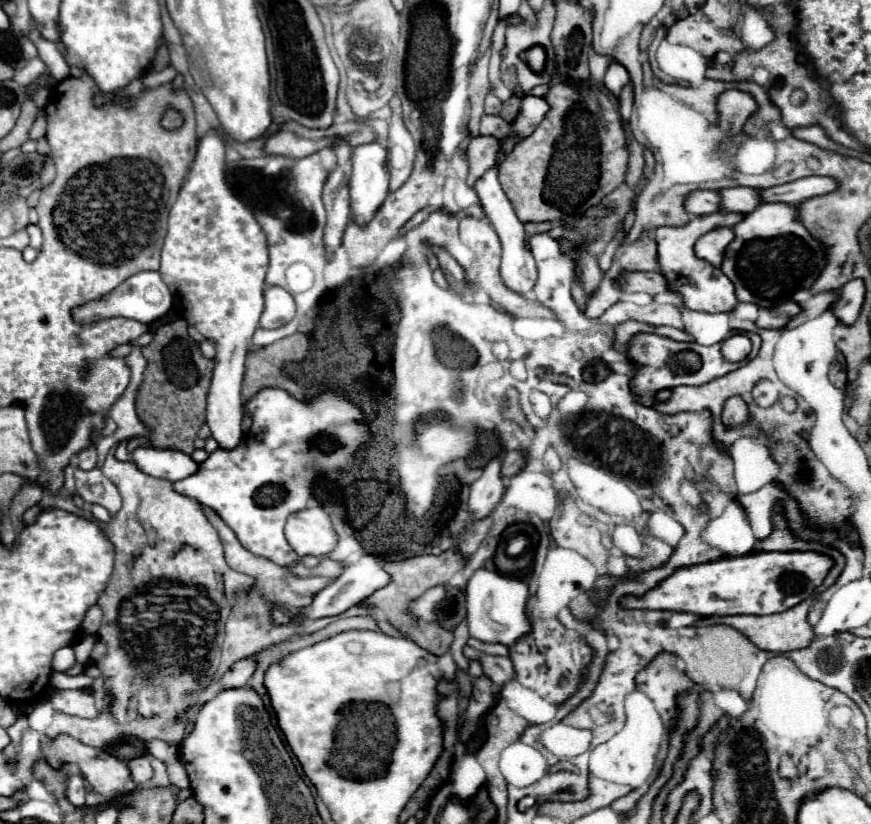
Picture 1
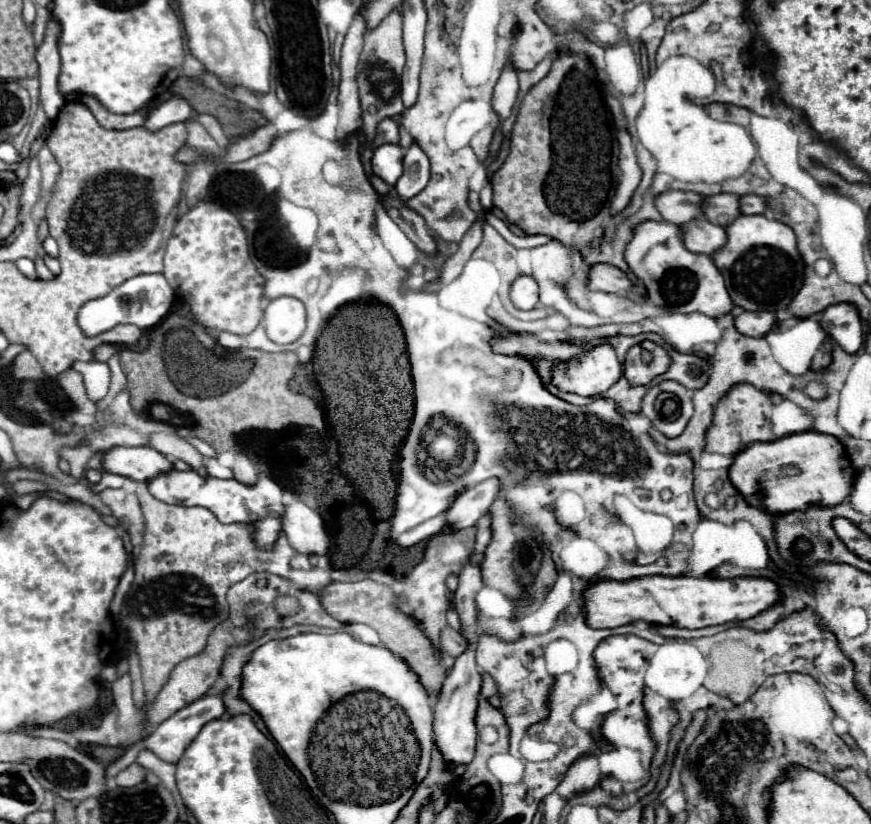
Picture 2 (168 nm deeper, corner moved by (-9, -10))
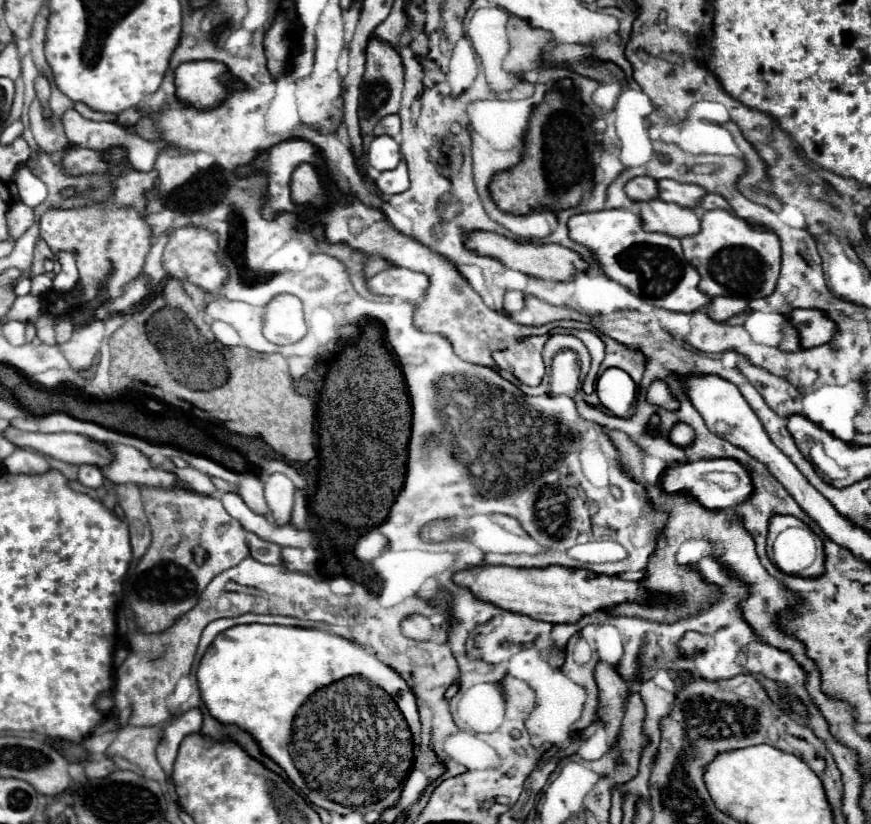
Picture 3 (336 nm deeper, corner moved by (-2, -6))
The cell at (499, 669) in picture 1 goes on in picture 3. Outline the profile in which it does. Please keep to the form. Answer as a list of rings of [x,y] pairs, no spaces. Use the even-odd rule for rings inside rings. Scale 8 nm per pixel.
[[[409,615],[401,621],[401,631],[405,637],[427,641],[433,633],[433,623],[425,615]]]

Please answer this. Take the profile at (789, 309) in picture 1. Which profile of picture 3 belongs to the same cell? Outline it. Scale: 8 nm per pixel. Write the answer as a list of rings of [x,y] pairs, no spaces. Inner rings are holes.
[[[725,295],[711,297],[711,303],[707,303],[707,315],[711,315],[711,319],[715,319],[715,321],[723,321],[745,309],[747,309],[747,303],[743,299],[725,297]]]

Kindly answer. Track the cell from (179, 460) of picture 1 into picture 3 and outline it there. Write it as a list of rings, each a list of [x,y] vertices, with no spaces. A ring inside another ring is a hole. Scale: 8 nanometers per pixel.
[[[9,425],[3,431],[3,437],[15,447],[25,447],[39,451],[43,455],[75,463],[75,465],[107,465],[111,461],[111,453],[91,437],[77,433],[29,433]]]

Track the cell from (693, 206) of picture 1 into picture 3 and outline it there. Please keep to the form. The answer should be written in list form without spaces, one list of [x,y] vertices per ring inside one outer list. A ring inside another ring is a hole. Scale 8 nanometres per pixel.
[[[633,177],[625,185],[625,193],[633,201],[657,199],[657,181],[651,177]]]

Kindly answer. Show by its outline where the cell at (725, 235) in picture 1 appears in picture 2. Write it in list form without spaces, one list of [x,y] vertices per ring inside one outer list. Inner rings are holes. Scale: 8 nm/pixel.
[[[696,219],[682,225],[684,231],[684,245],[692,253],[712,255],[714,251],[726,245],[726,231],[720,225],[714,225],[706,219]]]

